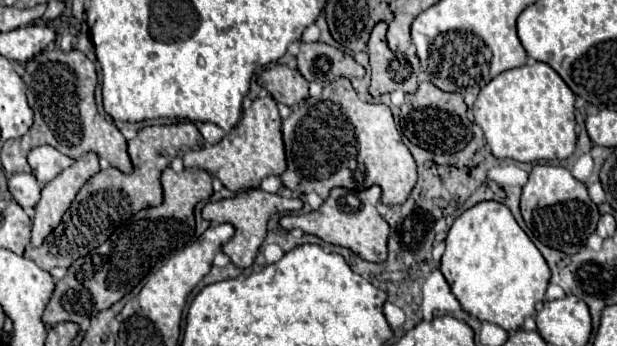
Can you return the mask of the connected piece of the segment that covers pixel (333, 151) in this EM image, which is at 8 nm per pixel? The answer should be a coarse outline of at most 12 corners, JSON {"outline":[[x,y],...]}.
{"outline":[[350,80],[282,122],[292,192],[382,188],[404,204],[416,162],[390,108]]}

